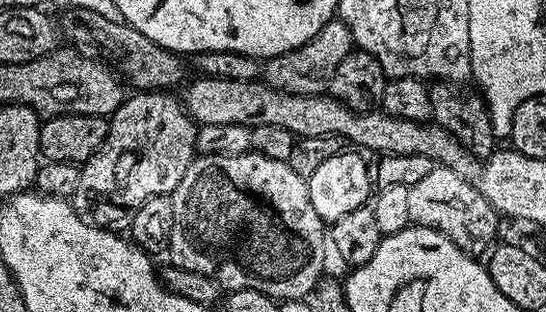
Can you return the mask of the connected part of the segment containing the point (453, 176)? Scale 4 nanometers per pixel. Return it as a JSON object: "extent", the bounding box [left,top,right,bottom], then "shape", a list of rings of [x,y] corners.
{"extent":[408,165,497,257],"shape":[[[443,165],[433,166],[432,171],[422,177],[422,181],[408,188],[408,192],[410,217],[415,226],[441,231],[463,251],[477,257],[483,256],[497,242],[497,211],[490,201],[486,201],[486,197],[482,197],[482,193],[478,193],[478,189],[474,189],[472,183],[467,183],[452,169]]]}

